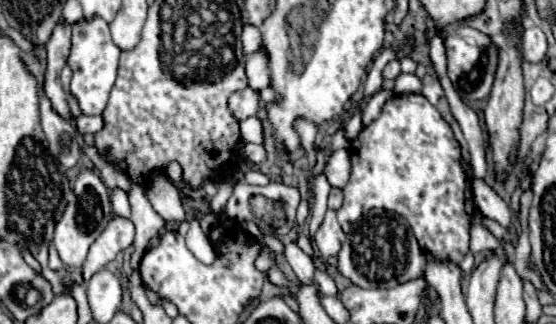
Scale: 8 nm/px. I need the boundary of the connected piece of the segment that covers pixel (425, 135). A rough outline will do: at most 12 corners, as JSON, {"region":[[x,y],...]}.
{"region":[[423,94],[351,140],[339,224],[401,214],[455,264],[475,210],[461,146]]}

